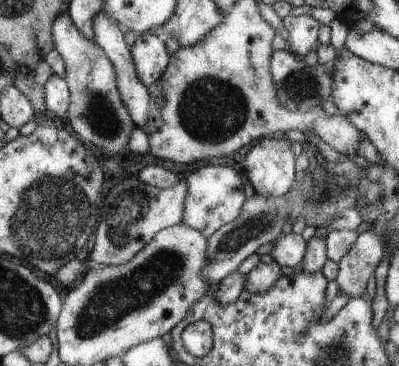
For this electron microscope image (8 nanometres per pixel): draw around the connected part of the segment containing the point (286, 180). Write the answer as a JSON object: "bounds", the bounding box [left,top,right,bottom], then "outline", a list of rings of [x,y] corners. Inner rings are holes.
{"bounds":[244,138,293,196],"outline":[[[284,138],[259,140],[245,154],[244,168],[249,183],[261,196],[284,196],[293,185],[293,152]]]}

